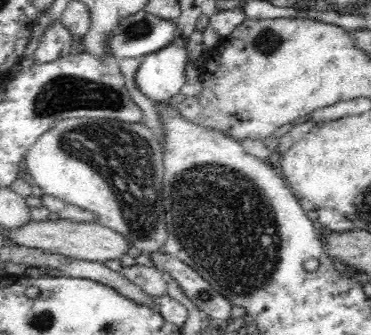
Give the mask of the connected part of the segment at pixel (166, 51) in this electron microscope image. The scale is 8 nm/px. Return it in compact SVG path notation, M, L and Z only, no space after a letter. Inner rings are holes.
M182 37L145 56L135 75L139 90L156 104L179 94L185 84L188 56L187 39Z

